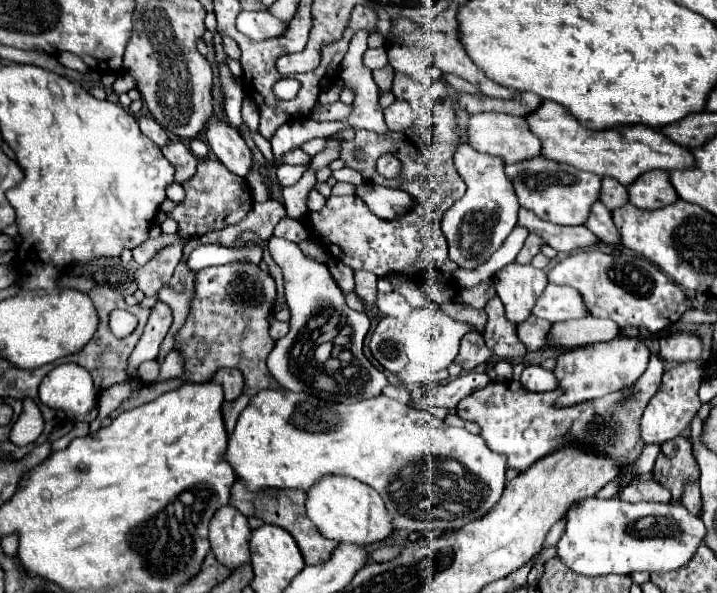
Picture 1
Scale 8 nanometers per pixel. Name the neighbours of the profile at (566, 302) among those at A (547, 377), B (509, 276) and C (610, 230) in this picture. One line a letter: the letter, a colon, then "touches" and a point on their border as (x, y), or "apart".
A: apart
B: touches (537, 298)
C: apart

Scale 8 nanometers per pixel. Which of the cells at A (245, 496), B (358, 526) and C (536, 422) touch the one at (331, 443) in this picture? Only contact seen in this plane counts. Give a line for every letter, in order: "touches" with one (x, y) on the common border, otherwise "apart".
A: touches (267, 488)
B: touches (363, 483)
C: touches (493, 450)

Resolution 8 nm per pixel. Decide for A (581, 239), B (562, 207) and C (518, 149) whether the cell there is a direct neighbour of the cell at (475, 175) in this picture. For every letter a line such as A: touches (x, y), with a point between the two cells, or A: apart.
A: touches (517, 215)
B: touches (511, 185)
C: touches (486, 153)

